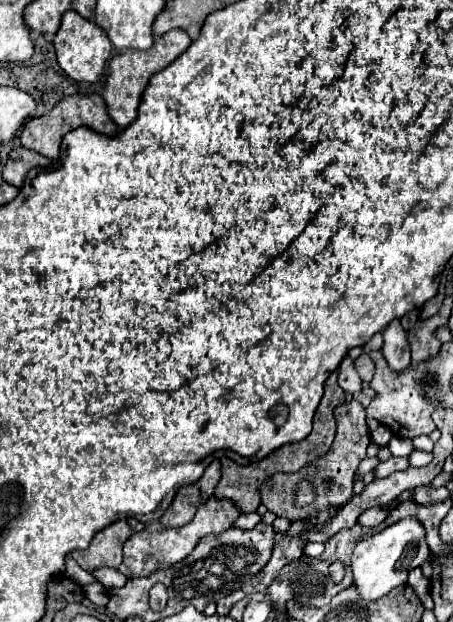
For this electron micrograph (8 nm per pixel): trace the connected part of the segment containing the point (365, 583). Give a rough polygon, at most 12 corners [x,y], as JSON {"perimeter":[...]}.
{"perimeter":[[405,517],[357,543],[355,585],[377,601],[407,583],[431,551]]}

